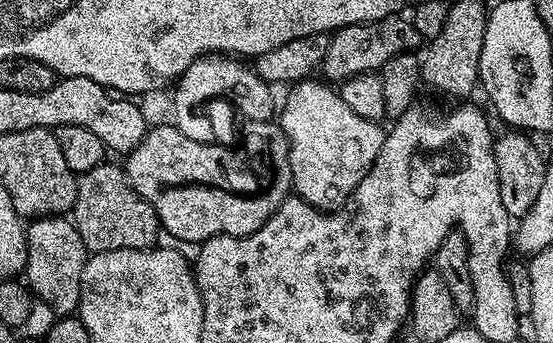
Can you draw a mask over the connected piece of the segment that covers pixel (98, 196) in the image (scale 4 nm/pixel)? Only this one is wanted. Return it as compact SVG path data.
M103 162L77 177L71 219L83 238L86 253L152 248L159 240L155 210L129 185L124 167Z

